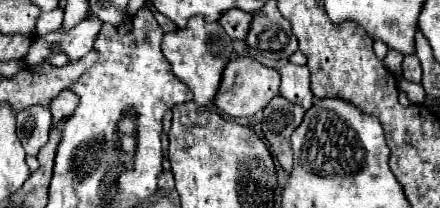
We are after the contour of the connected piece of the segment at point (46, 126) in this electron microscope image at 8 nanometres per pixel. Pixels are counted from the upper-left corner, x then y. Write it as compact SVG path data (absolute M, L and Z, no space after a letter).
M34 105L16 113L16 133L28 155L38 155L40 147L48 141L52 115L46 107Z

